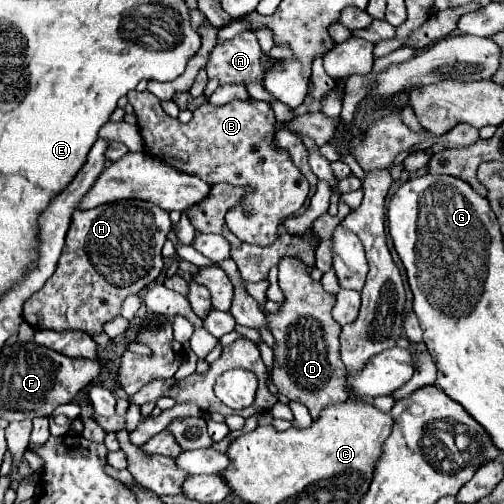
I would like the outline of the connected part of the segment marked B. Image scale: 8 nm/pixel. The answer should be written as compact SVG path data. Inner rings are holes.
M129 91L127 93L129 103L135 107L135 115L137 115L137 125L141 131L141 137L145 141L145 153L153 155L153 157L161 157L167 165L201 177L207 183L231 183L231 185L239 185L245 187L245 197L241 199L241 203L233 209L227 211L225 219L227 219L227 227L229 231L241 239L243 243L251 243L251 245L259 245L259 247L269 247L277 241L277 231L283 219L287 219L289 215L295 215L301 205L305 203L305 197L309 193L309 183L305 181L305 177L273 177L275 173L291 173L293 171L293 163L289 159L289 155L285 151L279 151L273 147L273 131L275 131L275 119L273 119L273 109L269 109L271 105L265 101L231 101L227 105L221 107L213 107L211 103L201 105L189 123L181 123L179 119L169 117L163 109L161 109L161 101L157 101L157 97L153 97L153 93L149 91Z

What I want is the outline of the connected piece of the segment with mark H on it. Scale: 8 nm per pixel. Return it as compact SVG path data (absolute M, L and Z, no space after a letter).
M127 199L77 213L55 273L25 301L23 319L33 329L101 335L103 325L119 315L125 297L147 289L161 275L161 247L169 229L169 213L151 201Z

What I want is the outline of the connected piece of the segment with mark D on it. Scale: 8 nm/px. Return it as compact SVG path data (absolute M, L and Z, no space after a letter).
M291 257L279 263L279 287L285 295L285 305L279 313L269 315L269 327L275 337L275 367L271 377L279 393L289 401L307 405L311 417L317 419L325 407L347 401L343 389L347 369L339 357L341 325L331 317L337 297L327 293L321 281L311 279L305 271L301 273L301 261L293 261Z

